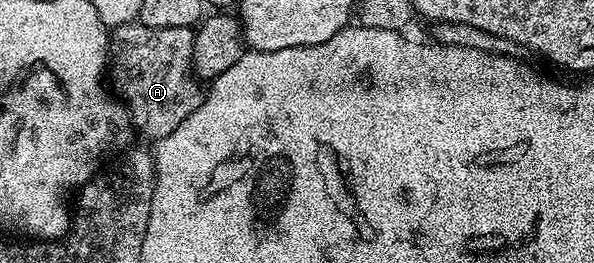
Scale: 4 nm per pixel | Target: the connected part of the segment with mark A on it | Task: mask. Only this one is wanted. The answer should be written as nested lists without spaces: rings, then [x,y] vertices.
[[[137,20],[111,31],[108,44],[111,85],[114,90],[116,85],[115,93],[122,99],[133,127],[139,133],[141,130],[149,140],[170,136],[170,132],[174,132],[174,128],[178,128],[178,124],[182,124],[182,120],[204,101],[205,91],[193,73],[193,48],[194,30],[191,26],[155,30]]]

